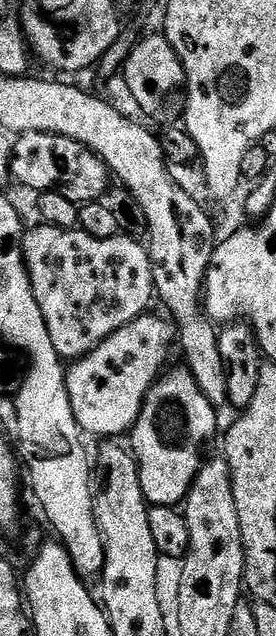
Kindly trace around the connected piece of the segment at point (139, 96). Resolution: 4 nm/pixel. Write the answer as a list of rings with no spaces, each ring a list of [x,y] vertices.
[[[164,34],[146,35],[139,40],[135,50],[127,58],[123,69],[124,76],[125,84],[129,87],[138,110],[146,116],[146,121],[154,120],[160,126],[173,126],[184,117],[187,95],[185,68]]]

